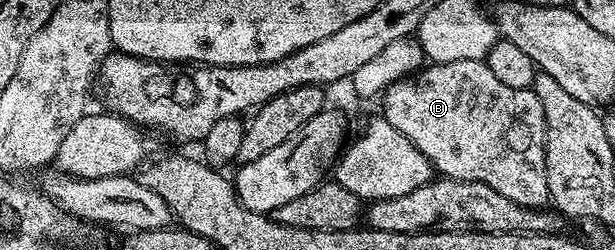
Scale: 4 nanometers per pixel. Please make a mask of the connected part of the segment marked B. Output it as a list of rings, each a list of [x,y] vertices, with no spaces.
[[[483,60],[431,62],[421,73],[387,84],[380,101],[381,114],[414,142],[439,176],[492,185],[496,193],[516,201],[516,205],[542,209],[550,203],[544,108],[533,89],[512,89],[502,84]]]

